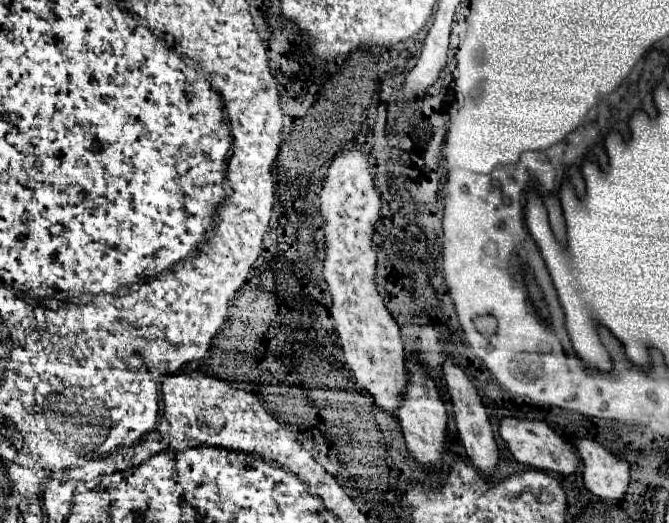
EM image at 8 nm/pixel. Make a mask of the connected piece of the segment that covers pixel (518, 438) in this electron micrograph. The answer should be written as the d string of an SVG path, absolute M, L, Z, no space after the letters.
M506 417L500 423L500 437L506 441L512 457L522 465L528 465L528 467L540 469L540 471L554 471L560 475L572 475L578 469L580 461L578 461L576 451L570 447L570 443L566 443L558 433L554 433L542 421L526 421L526 419Z

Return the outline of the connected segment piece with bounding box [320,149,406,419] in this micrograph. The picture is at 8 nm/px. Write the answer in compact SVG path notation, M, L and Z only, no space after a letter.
M350 149L342 157L334 159L324 179L320 201L326 231L324 279L334 299L332 317L342 341L346 363L360 387L374 397L376 407L384 409L392 419L398 419L398 407L406 383L404 347L400 329L374 285L376 253L372 249L372 231L380 213L380 195L374 189L368 161L358 149Z

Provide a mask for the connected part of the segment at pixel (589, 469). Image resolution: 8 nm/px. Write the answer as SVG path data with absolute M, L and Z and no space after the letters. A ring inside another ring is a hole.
M590 439L576 441L584 463L584 485L600 499L622 499L630 483L630 465Z

